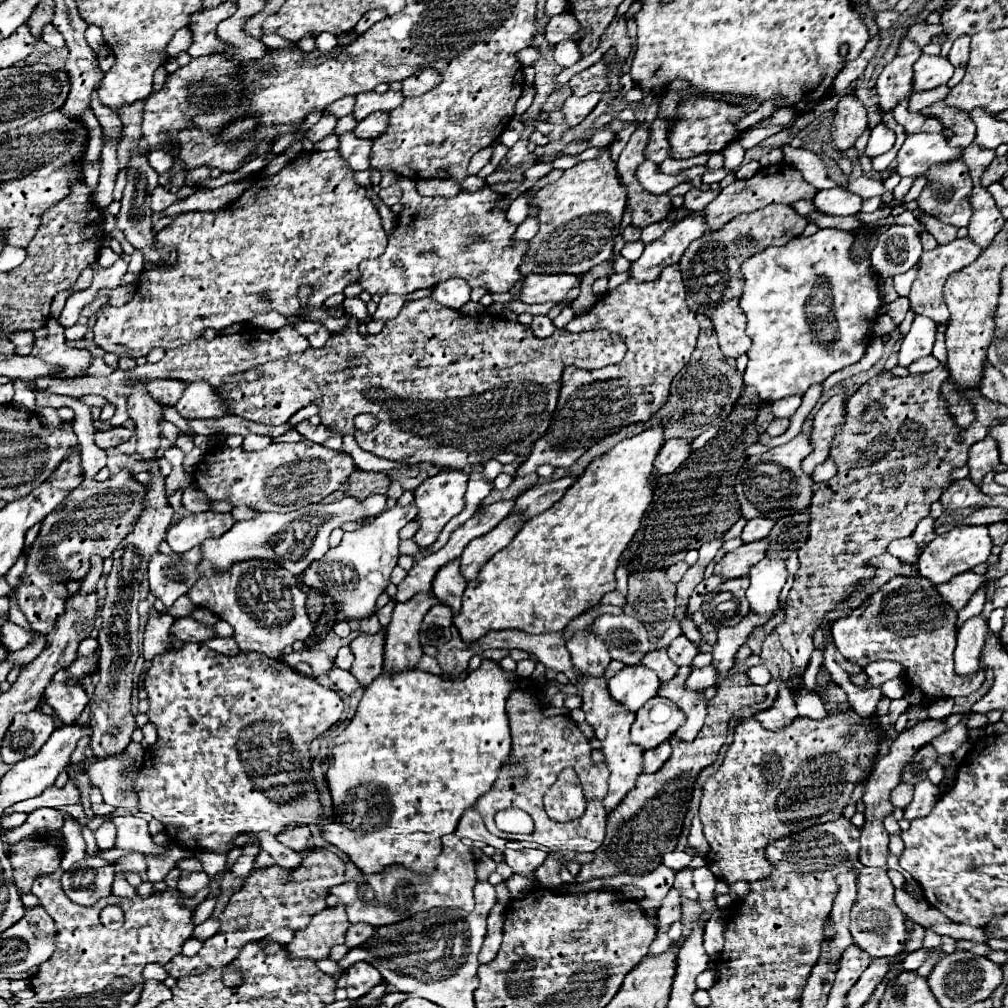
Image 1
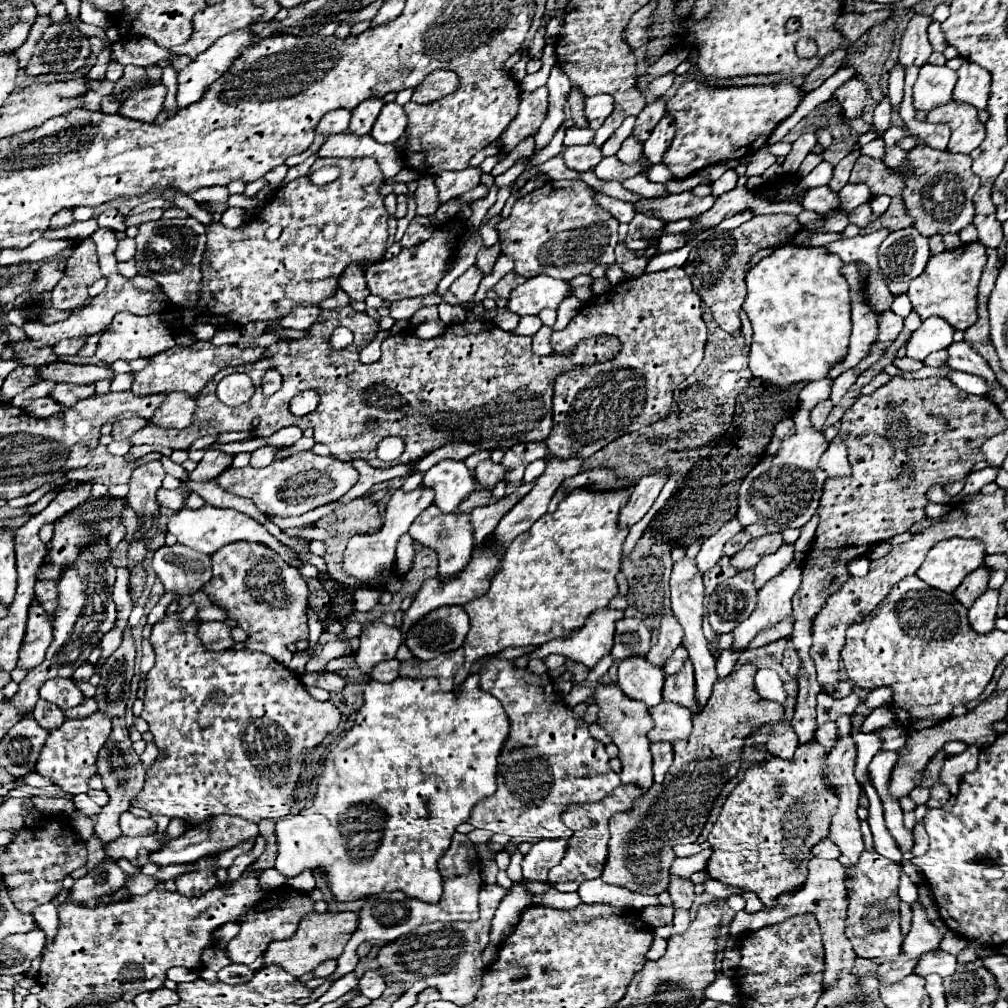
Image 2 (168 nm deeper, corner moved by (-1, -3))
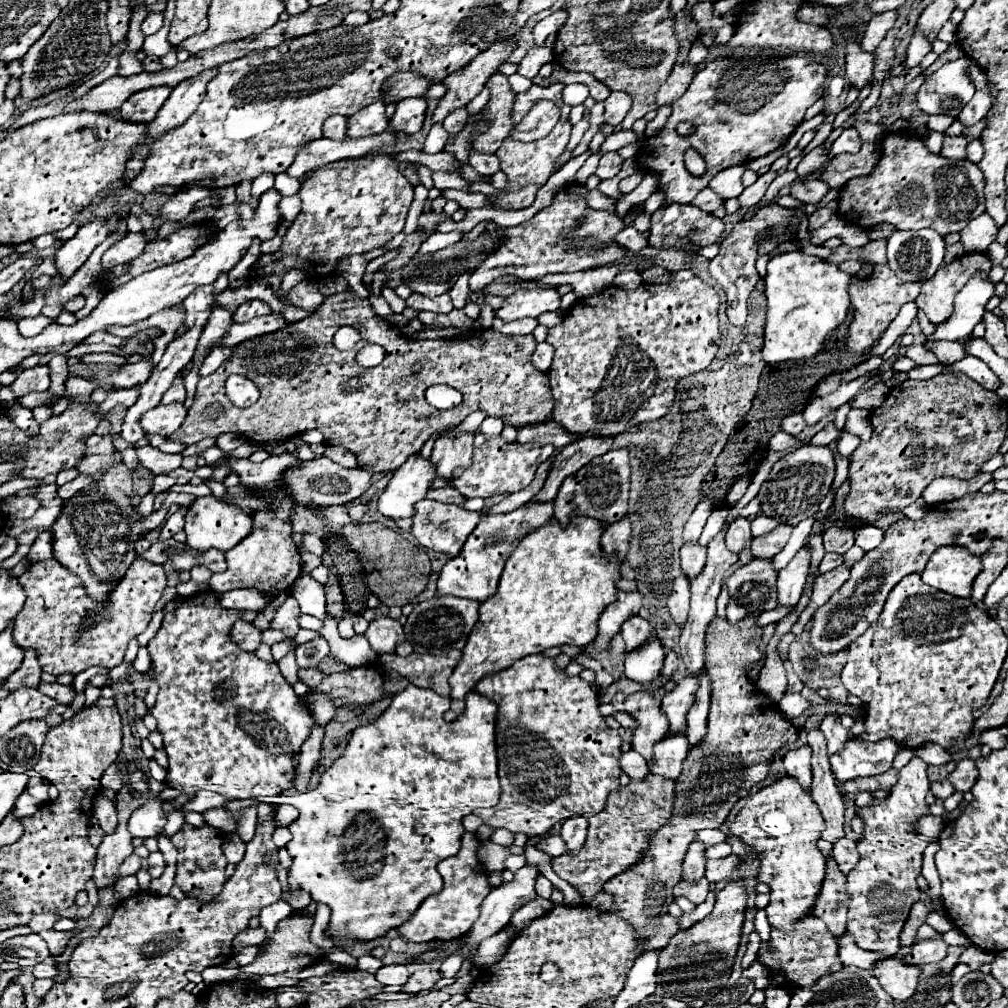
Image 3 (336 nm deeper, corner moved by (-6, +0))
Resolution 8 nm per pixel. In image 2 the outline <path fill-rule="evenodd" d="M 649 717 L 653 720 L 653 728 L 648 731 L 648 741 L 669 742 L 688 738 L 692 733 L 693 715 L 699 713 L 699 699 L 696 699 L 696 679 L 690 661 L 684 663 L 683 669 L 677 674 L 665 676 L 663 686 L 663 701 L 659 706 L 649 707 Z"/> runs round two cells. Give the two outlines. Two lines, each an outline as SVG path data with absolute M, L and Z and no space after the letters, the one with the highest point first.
M690 661L684 663L677 674L665 676L663 701L685 706L685 709L699 713L699 699L696 699L696 679Z
M660 701L659 706L649 707L653 728L648 731L648 741L669 742L688 738L692 733L693 712L673 702Z

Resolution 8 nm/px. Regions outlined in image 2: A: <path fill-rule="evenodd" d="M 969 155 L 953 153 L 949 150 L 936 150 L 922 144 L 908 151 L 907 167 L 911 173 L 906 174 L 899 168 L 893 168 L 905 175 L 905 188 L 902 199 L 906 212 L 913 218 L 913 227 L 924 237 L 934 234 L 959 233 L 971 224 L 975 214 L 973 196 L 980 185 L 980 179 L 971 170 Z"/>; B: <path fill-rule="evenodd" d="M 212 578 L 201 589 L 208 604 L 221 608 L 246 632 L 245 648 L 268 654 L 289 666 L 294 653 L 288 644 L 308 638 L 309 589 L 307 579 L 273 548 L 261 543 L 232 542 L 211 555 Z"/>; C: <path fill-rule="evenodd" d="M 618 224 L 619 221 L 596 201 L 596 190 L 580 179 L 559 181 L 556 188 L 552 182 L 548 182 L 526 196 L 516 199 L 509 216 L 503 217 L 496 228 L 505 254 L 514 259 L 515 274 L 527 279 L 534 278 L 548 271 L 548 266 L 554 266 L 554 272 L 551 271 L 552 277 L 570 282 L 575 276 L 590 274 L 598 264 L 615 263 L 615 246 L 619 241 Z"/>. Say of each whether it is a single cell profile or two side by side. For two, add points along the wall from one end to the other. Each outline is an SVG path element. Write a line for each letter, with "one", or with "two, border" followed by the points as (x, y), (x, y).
A: one
B: one
C: one

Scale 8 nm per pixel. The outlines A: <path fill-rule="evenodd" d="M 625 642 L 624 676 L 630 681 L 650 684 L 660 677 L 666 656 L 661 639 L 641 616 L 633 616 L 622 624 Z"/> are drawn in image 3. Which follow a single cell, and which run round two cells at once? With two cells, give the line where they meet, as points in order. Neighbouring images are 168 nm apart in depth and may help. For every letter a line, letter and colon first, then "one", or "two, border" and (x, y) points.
A: two, border (653, 634), (639, 645), (626, 652)

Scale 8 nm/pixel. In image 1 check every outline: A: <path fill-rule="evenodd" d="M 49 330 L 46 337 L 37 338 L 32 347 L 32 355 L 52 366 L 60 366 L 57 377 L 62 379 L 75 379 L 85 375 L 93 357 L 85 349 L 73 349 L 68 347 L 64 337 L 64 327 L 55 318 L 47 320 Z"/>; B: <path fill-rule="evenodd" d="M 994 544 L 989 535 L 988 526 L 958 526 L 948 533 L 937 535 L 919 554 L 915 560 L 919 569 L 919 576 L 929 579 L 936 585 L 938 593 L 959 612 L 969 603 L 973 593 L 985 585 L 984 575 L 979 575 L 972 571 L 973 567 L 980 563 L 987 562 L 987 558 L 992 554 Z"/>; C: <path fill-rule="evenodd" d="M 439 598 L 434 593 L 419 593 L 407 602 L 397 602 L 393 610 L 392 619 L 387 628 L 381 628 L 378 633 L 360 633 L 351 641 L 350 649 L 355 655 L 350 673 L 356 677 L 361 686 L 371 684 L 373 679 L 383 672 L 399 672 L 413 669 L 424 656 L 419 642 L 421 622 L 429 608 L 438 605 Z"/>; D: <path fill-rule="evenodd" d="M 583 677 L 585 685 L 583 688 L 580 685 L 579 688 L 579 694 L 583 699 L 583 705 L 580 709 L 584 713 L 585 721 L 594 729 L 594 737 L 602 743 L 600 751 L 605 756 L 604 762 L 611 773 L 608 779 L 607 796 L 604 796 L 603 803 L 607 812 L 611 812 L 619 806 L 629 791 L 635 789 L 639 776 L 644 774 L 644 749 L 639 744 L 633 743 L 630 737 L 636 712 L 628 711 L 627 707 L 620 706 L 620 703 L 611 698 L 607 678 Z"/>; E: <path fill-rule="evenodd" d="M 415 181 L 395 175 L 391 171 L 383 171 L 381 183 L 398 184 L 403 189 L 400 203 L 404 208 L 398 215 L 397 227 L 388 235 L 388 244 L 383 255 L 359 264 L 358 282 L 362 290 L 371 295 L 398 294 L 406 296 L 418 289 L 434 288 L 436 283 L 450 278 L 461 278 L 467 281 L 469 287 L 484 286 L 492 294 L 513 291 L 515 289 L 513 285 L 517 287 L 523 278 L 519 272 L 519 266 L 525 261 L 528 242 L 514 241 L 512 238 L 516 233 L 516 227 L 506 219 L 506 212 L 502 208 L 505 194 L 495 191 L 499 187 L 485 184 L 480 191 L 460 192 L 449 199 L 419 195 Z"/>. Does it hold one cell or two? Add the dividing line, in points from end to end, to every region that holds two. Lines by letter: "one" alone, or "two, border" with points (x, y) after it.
A: one
B: two, border (971, 570), (966, 570), (950, 580), (936, 585)
C: two, border (386, 628), (383, 644), (384, 671)
D: one
E: one

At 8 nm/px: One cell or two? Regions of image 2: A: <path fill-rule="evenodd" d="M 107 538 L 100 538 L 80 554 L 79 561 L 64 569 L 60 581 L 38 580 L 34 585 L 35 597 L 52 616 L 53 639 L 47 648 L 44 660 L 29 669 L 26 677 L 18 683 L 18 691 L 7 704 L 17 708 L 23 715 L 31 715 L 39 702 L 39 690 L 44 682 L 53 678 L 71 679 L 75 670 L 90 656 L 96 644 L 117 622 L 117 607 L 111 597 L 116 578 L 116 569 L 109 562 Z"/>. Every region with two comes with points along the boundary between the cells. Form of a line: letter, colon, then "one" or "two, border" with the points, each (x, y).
A: two, border (57, 583), (56, 606), (52, 615)

